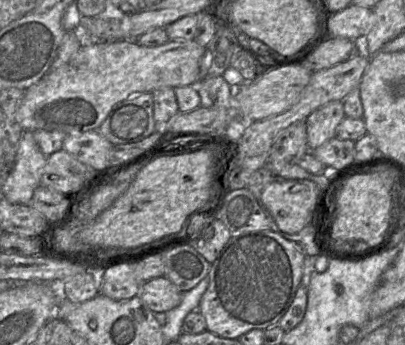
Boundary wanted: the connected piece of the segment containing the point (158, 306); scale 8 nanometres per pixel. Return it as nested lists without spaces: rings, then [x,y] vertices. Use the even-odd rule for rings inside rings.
[[[161,276],[141,284],[138,296],[152,312],[167,312],[179,305],[183,292],[167,277]]]

